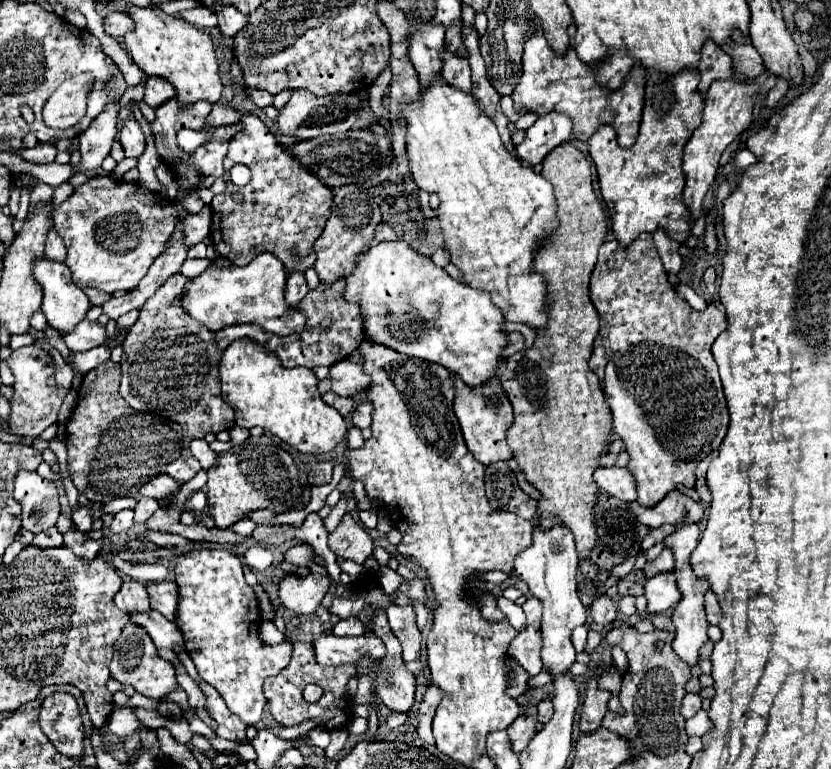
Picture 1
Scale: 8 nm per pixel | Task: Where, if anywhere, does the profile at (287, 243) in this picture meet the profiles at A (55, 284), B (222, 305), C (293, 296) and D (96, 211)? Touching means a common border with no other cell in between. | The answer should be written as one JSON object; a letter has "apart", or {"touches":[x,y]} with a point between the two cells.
{"A":"apart","B":{"touches":[260,253]},"C":{"touches":[295,272]},"D":{"touches":[211,218]}}

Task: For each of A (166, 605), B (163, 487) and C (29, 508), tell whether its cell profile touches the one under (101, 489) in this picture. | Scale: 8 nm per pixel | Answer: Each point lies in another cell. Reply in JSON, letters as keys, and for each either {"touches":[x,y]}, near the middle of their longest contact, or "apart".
{"A":"apart","B":{"touches":[148,481]},"C":"apart"}

